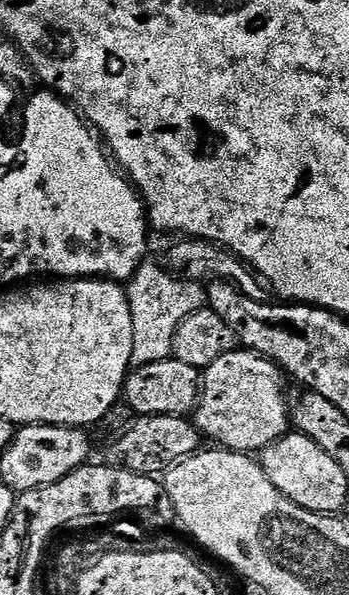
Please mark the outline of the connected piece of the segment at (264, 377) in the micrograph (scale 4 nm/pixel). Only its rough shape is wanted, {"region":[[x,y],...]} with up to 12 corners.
{"region":[[234,348],[204,367],[202,435],[252,455],[291,430],[273,359]]}

